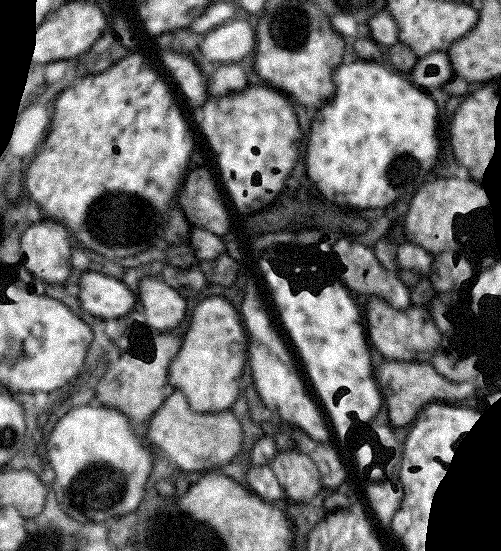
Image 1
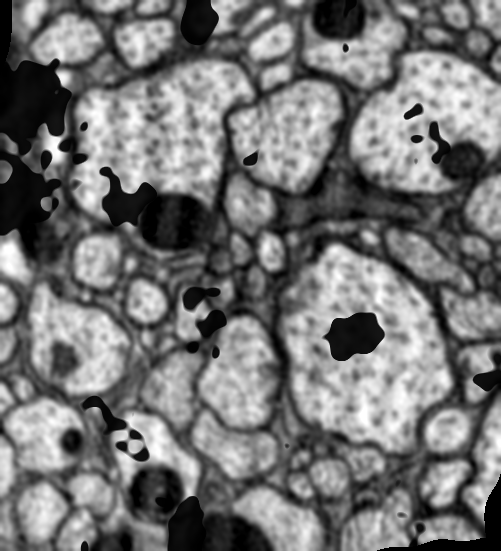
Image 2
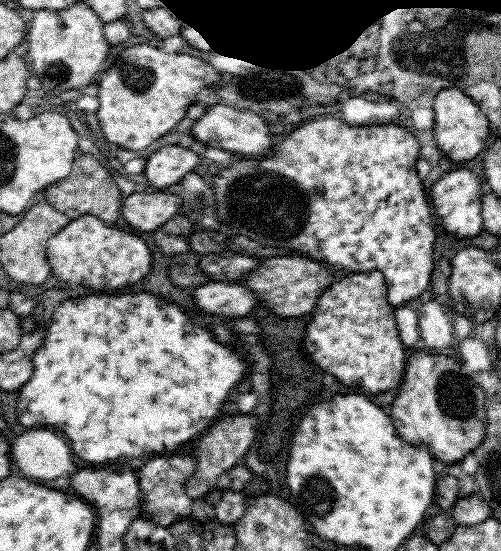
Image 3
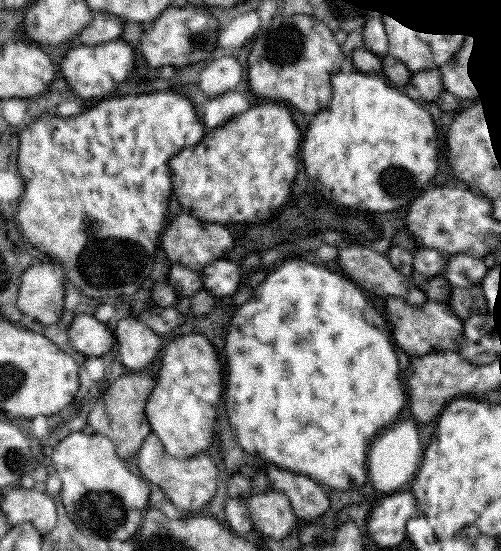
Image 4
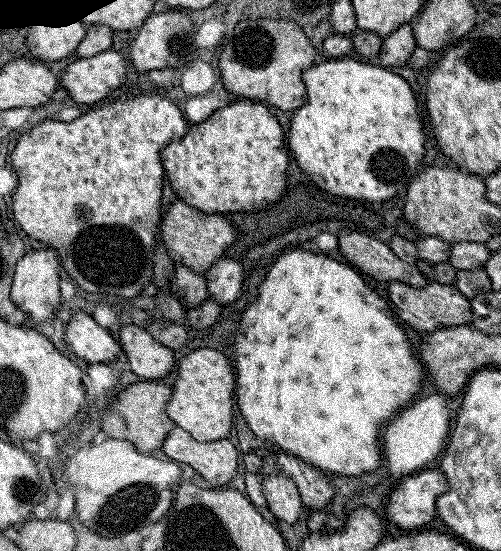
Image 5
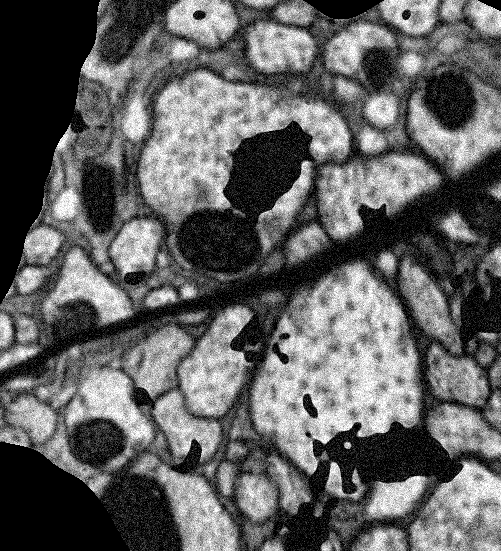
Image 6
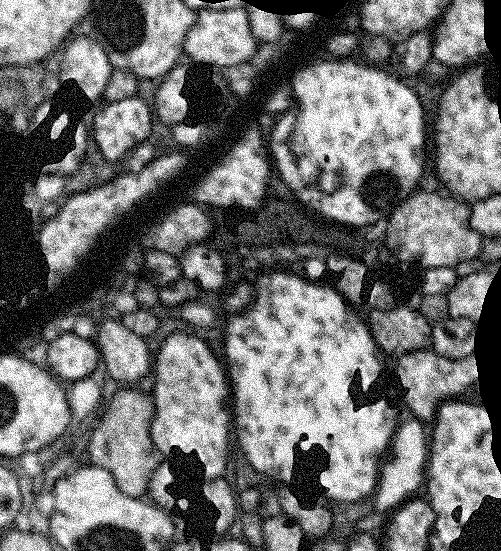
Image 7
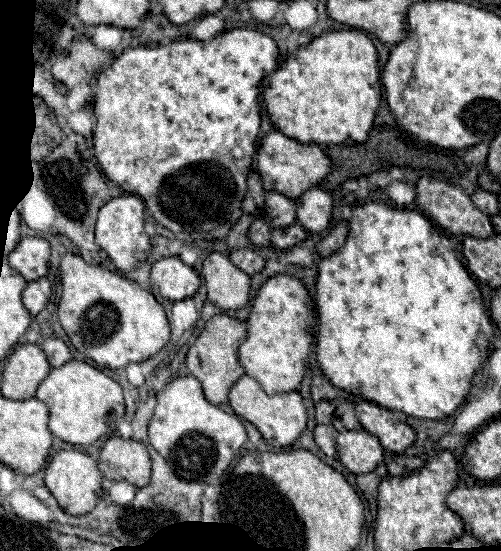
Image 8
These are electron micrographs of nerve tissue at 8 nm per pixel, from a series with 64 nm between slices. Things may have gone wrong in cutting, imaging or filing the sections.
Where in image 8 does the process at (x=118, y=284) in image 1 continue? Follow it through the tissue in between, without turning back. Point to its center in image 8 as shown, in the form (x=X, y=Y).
(x=173, y=279)

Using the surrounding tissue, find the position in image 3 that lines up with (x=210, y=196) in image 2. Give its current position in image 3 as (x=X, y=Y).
(x=305, y=243)

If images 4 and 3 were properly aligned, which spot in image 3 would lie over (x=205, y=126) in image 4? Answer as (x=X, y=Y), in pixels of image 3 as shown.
(x=397, y=307)

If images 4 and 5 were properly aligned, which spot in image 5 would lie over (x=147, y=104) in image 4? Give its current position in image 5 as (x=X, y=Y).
(x=136, y=103)

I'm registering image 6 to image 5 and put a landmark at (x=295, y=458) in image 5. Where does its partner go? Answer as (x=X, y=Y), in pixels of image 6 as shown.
(x=288, y=460)

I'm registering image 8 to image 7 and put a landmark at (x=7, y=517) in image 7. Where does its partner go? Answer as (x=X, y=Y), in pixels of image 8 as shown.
(x=109, y=423)

